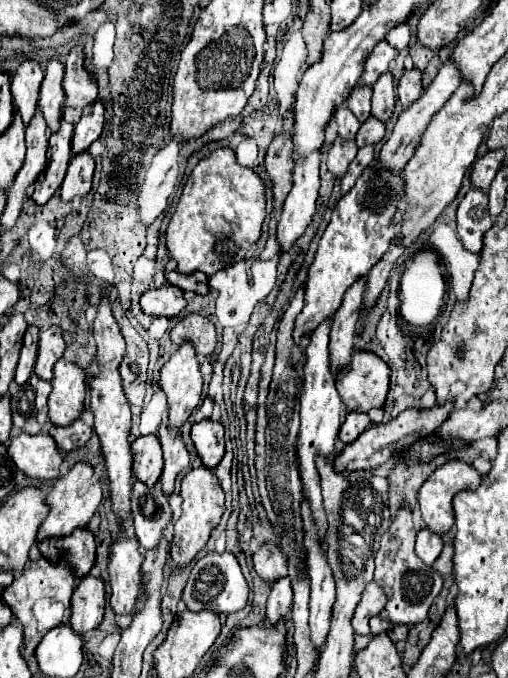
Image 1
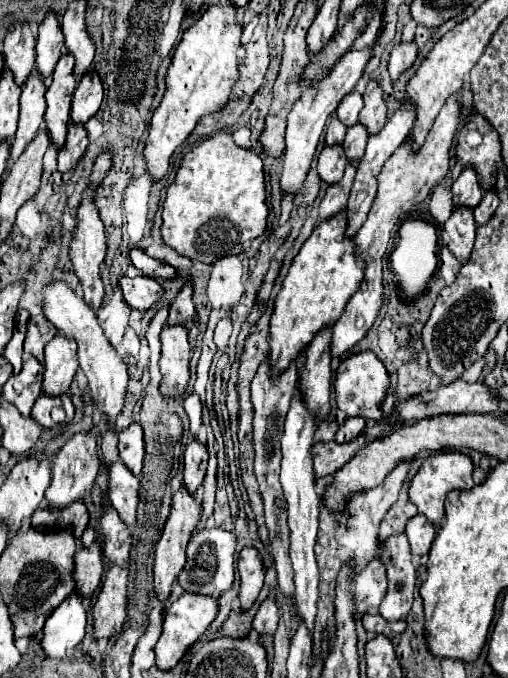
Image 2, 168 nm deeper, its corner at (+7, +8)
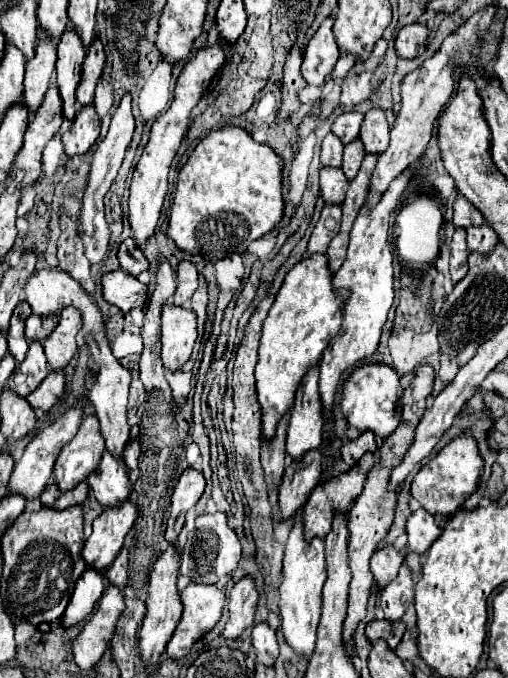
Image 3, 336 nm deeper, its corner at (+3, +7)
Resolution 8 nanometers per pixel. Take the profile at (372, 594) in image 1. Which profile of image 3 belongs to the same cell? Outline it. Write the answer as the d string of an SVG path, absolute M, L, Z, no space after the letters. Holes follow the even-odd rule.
M385 545L385 547L377 549L369 561L375 585L379 589L383 589L383 585L389 585L397 577L403 561L405 561L405 553L395 549L393 545Z

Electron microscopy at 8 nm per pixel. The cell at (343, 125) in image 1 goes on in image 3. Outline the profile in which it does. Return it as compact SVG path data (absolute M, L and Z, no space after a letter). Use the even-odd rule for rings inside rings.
M329 133L321 145L321 165L341 167L341 157L343 157L343 143L339 141L339 137L335 137L335 133Z

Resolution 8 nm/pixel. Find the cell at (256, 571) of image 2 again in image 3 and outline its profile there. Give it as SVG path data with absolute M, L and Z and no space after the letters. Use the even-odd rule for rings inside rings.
M245 575L235 583L235 587L229 593L229 621L223 629L223 637L235 639L243 633L245 627L253 625L255 619L255 609L257 609L257 587L253 577Z

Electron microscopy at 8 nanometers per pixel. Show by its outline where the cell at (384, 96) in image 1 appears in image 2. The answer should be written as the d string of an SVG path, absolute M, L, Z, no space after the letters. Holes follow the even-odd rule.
M369 80L363 100L365 100L365 106L361 110L359 124L363 124L367 128L369 136L373 136L385 126L385 116L387 116L383 90L381 90L381 86L375 80Z

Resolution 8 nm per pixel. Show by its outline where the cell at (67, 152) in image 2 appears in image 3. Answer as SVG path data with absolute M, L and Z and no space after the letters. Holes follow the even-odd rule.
M93 105L83 107L77 113L71 129L67 133L63 133L63 137L61 137L65 153L69 157L73 157L73 155L85 155L91 149L91 145L97 141L99 127L101 127L101 121L99 121Z

